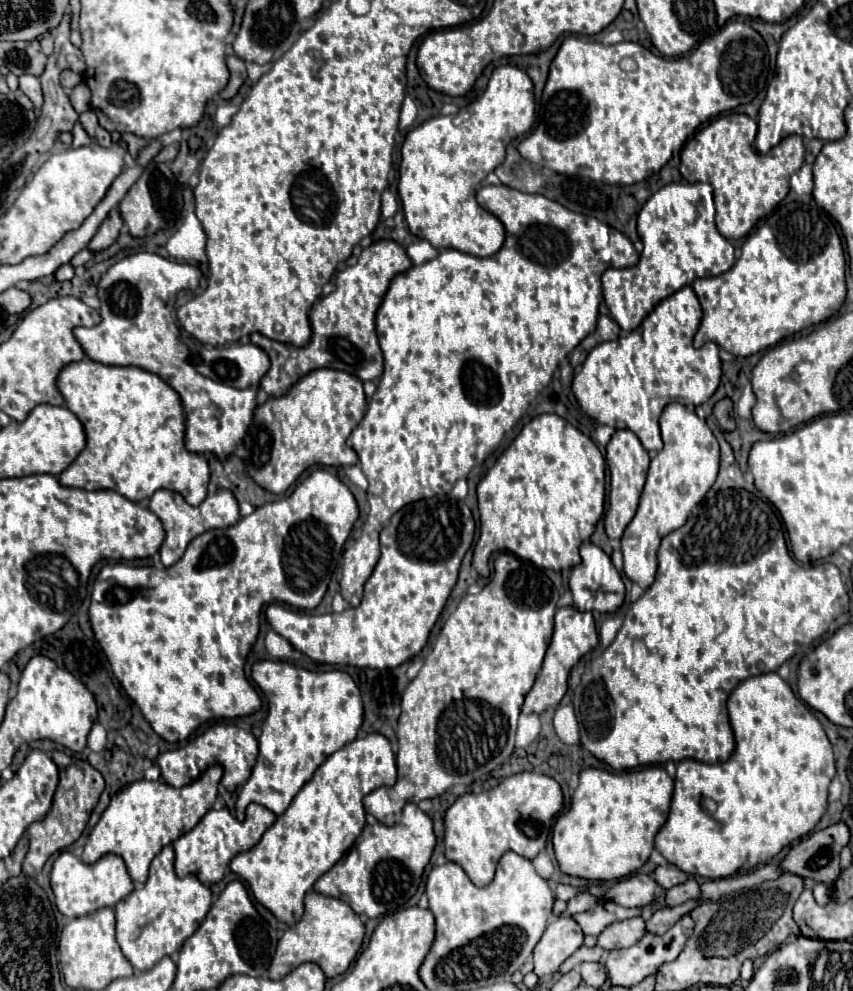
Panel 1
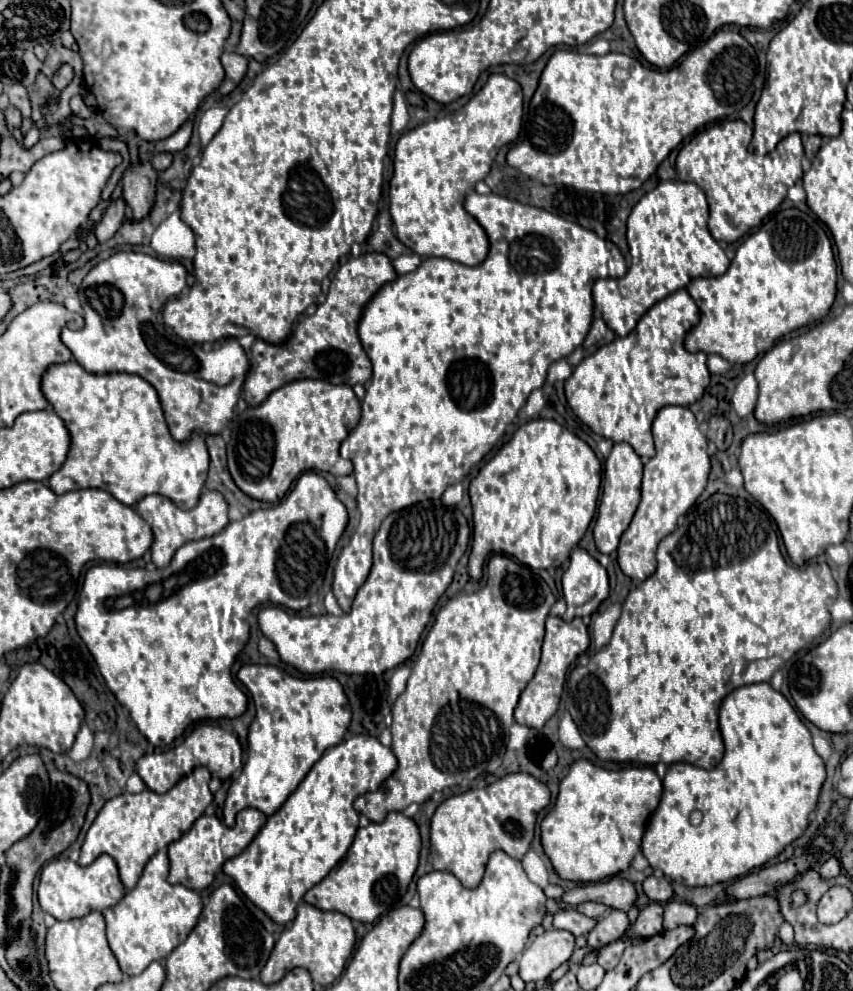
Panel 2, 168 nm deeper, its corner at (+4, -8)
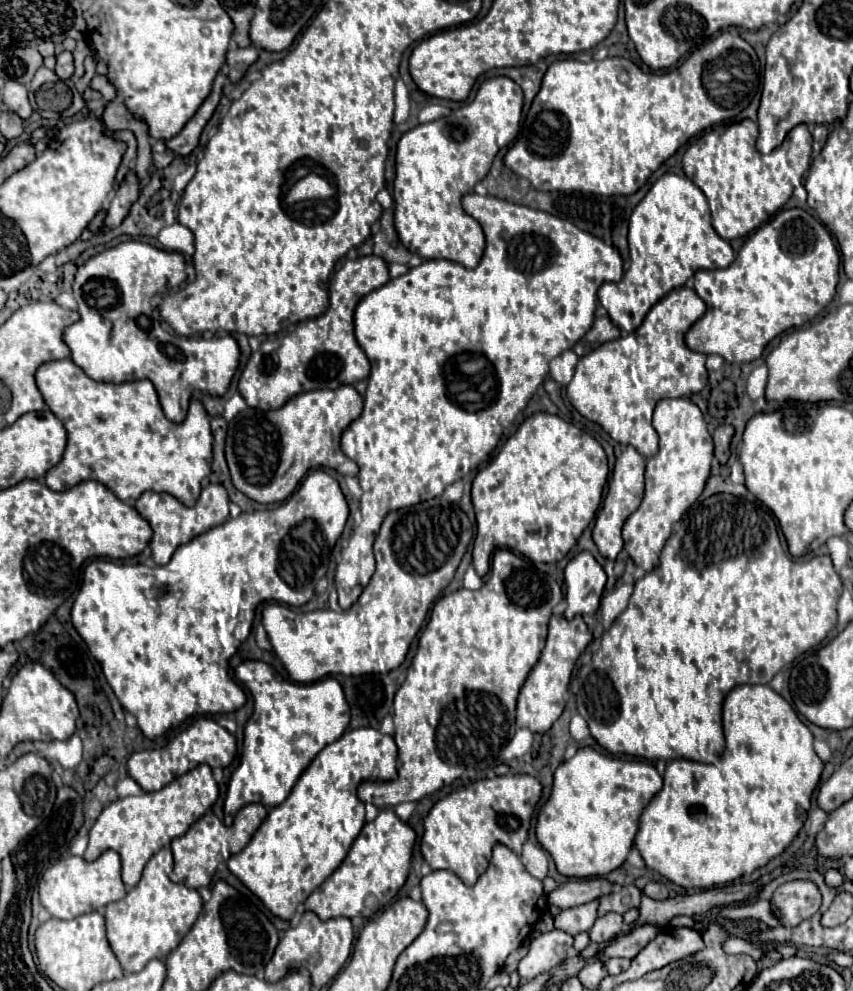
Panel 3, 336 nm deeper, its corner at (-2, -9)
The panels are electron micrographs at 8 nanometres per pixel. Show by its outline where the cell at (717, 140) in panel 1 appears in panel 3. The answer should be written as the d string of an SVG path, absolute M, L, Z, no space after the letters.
M750 119L729 124L728 128L713 128L693 140L682 159L687 178L707 196L713 214L713 228L725 240L747 236L767 222L785 206L794 189L802 185L809 169L811 132L807 130L807 124L795 126L769 156L757 150L757 136L758 125Z

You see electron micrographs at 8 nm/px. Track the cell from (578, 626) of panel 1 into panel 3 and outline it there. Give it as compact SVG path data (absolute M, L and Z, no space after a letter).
M563 616L551 618L547 644L539 656L539 662L533 666L527 680L523 682L517 698L517 726L529 728L535 734L543 734L553 726L553 722L561 716L565 708L565 694L569 688L573 664L589 642L591 642L591 632L581 616L575 616L573 620L565 620Z

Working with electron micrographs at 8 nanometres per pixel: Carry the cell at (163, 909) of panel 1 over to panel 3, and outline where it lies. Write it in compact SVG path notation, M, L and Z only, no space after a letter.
M163 846L147 862L143 876L135 888L131 888L125 898L111 902L105 908L107 940L113 944L113 952L125 972L143 970L149 960L165 960L171 950L179 944L179 938L191 930L191 922L199 916L203 900L197 890L169 880L173 870L171 846Z

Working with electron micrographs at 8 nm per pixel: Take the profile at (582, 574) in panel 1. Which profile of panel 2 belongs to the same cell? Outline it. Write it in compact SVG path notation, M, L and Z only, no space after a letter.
M573 549L567 571L563 573L563 597L567 611L565 621L591 615L609 597L609 577L597 559L585 549Z

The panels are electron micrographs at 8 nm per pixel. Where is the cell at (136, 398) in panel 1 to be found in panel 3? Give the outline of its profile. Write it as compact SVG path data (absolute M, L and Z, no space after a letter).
M71 358L51 360L37 368L35 382L49 410L67 430L67 448L59 464L45 474L45 484L63 492L83 480L97 480L121 500L137 500L143 492L167 492L185 506L195 506L201 480L211 472L209 416L193 396L187 418L177 424L167 420L157 392L149 380L125 384L97 382Z

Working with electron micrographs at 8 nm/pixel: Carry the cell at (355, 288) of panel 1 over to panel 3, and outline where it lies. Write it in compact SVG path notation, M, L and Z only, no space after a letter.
M363 256L347 260L331 278L329 286L329 310L315 318L297 324L295 332L263 340L259 350L253 352L239 376L239 392L247 406L259 410L277 410L295 394L317 388L339 388L343 384L355 384L369 376L369 360L353 334L353 312L359 300L387 284L387 262L379 256Z

